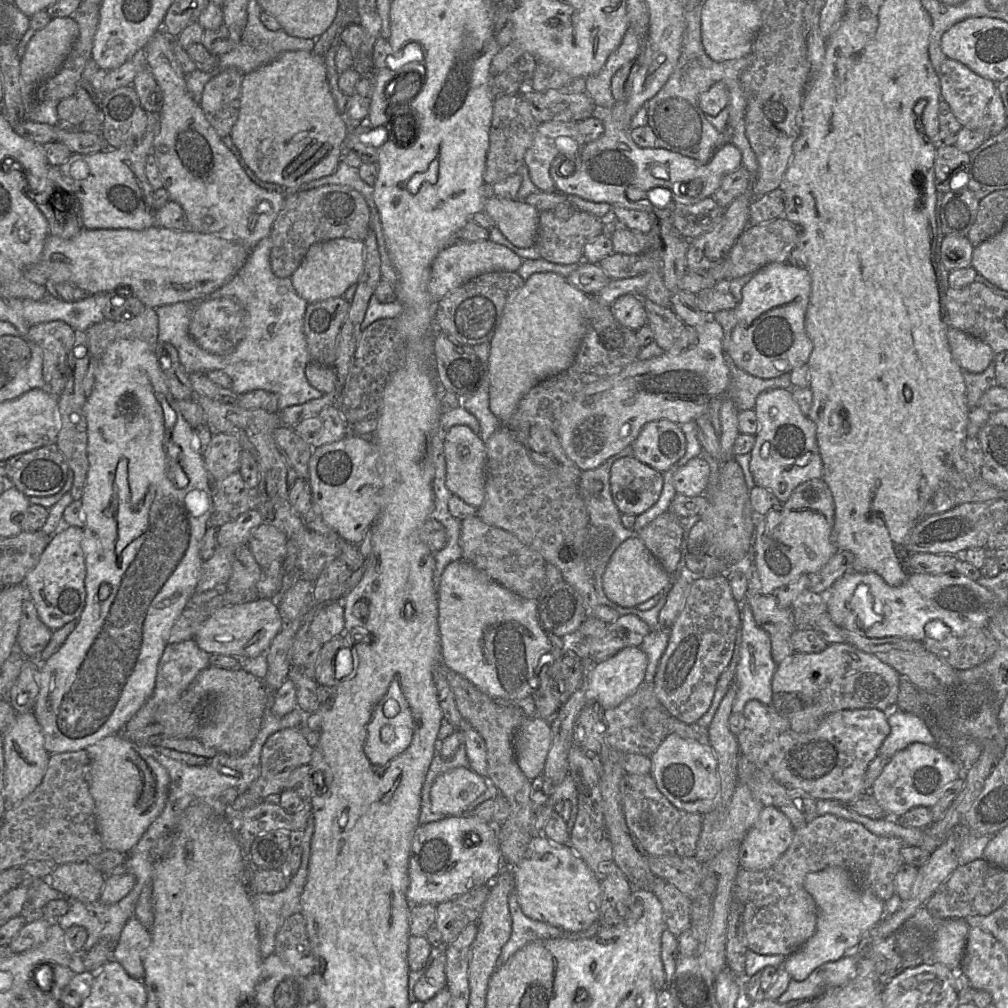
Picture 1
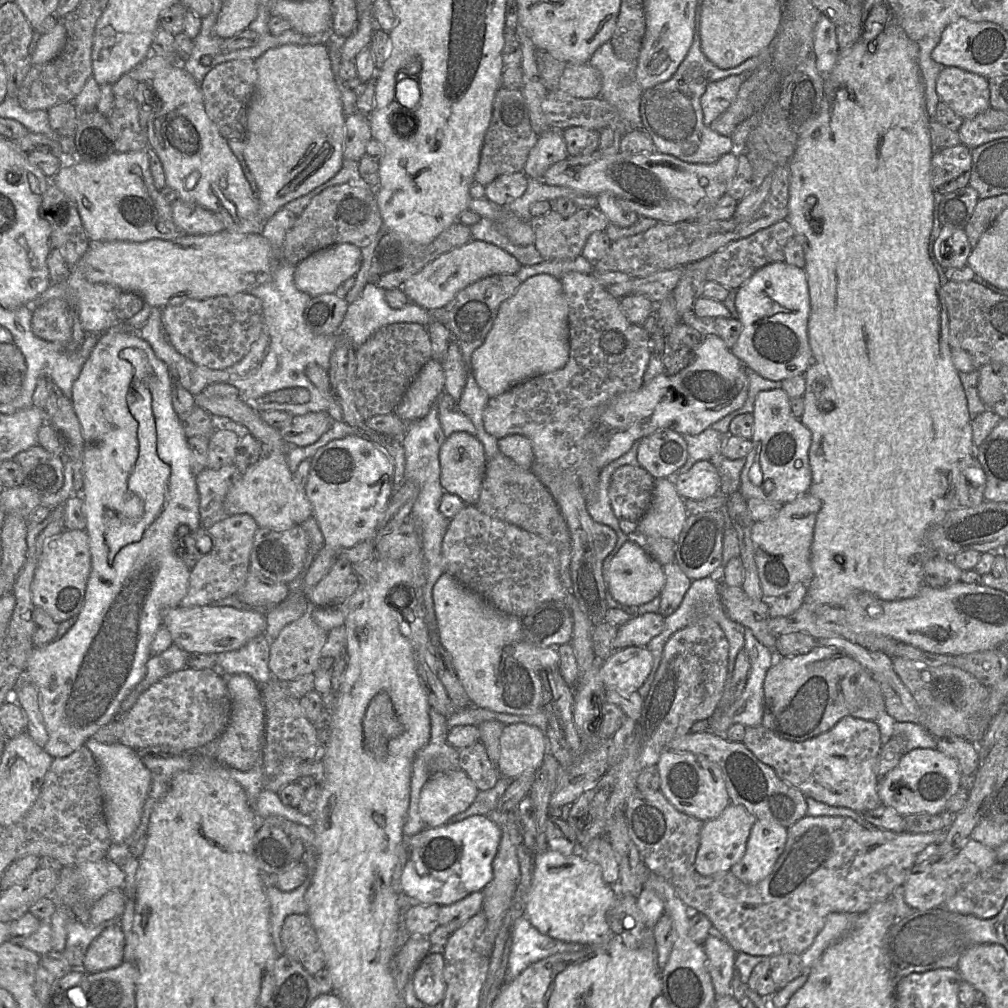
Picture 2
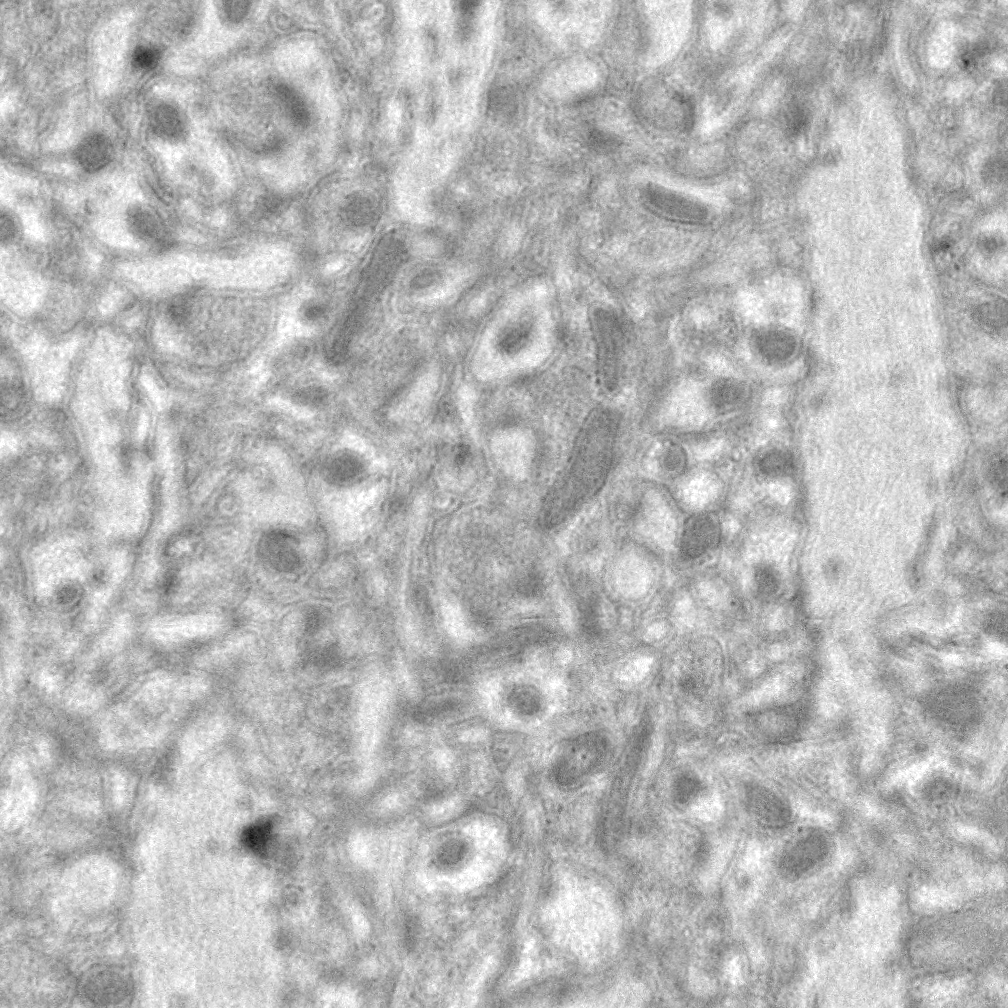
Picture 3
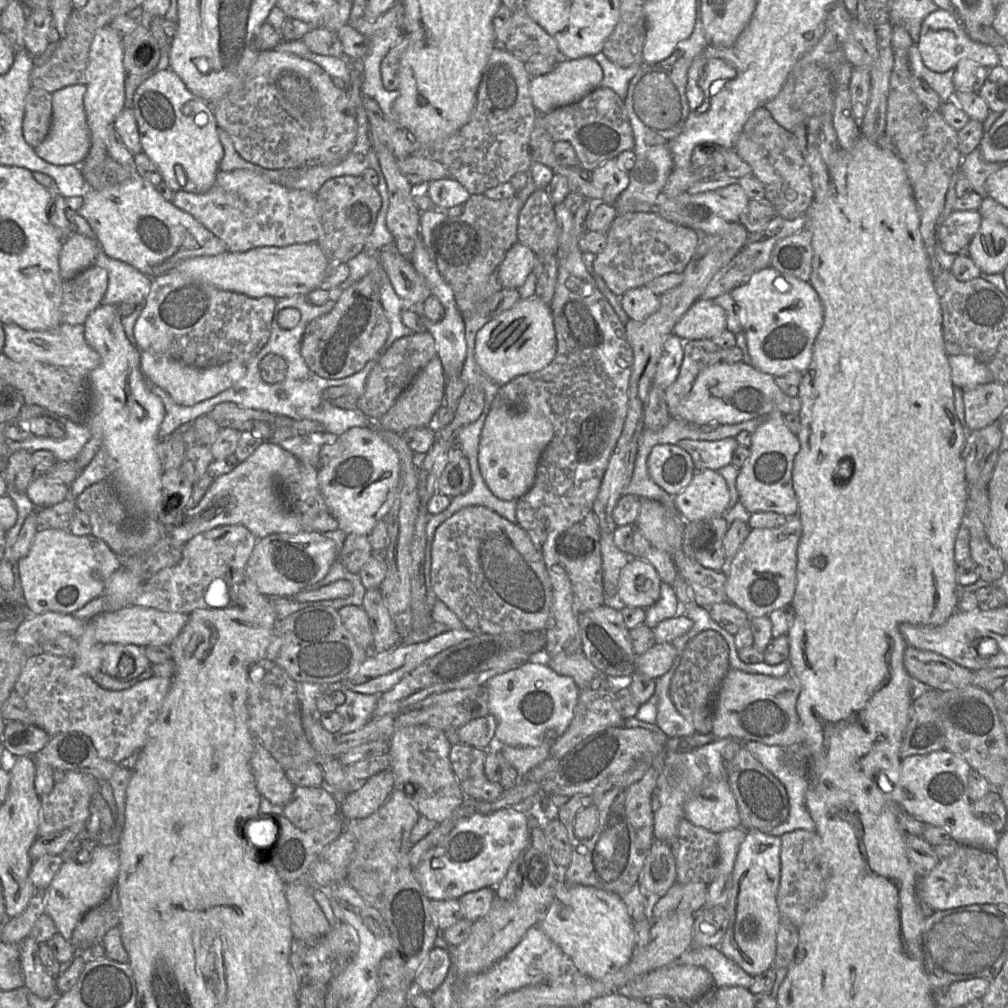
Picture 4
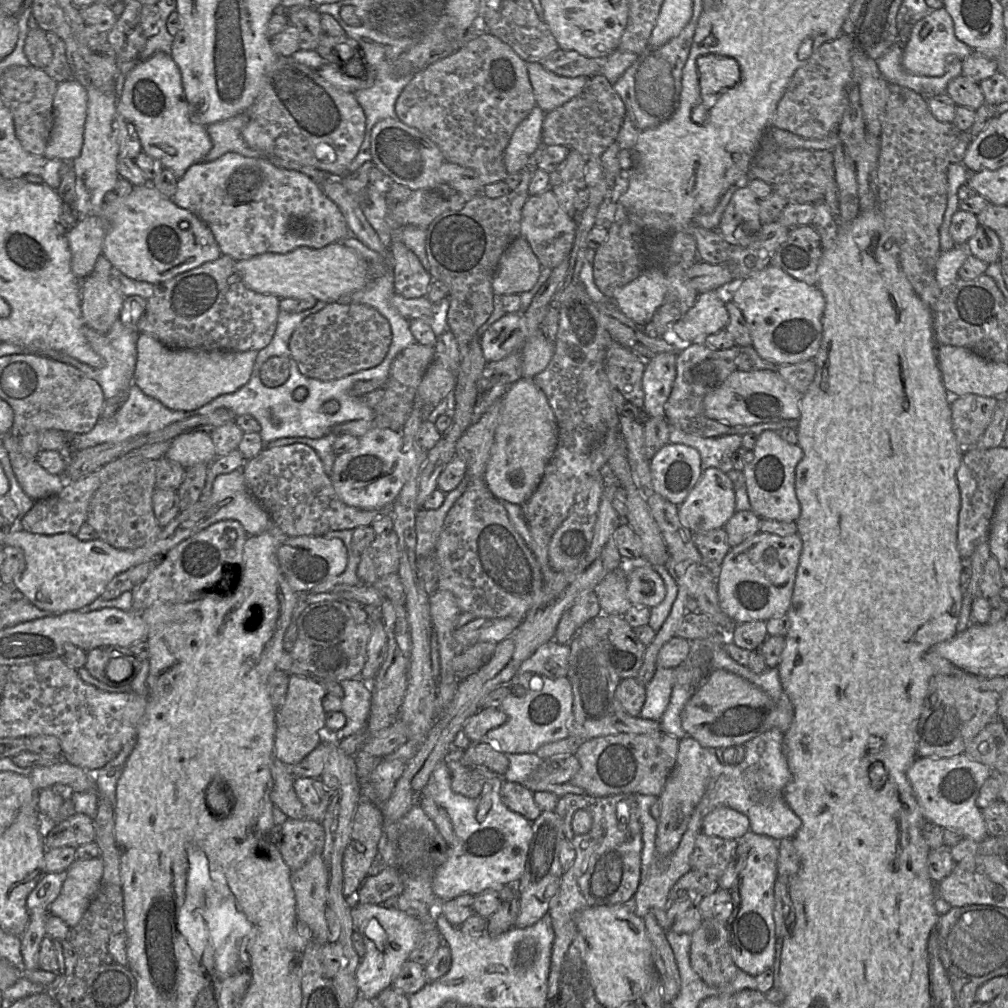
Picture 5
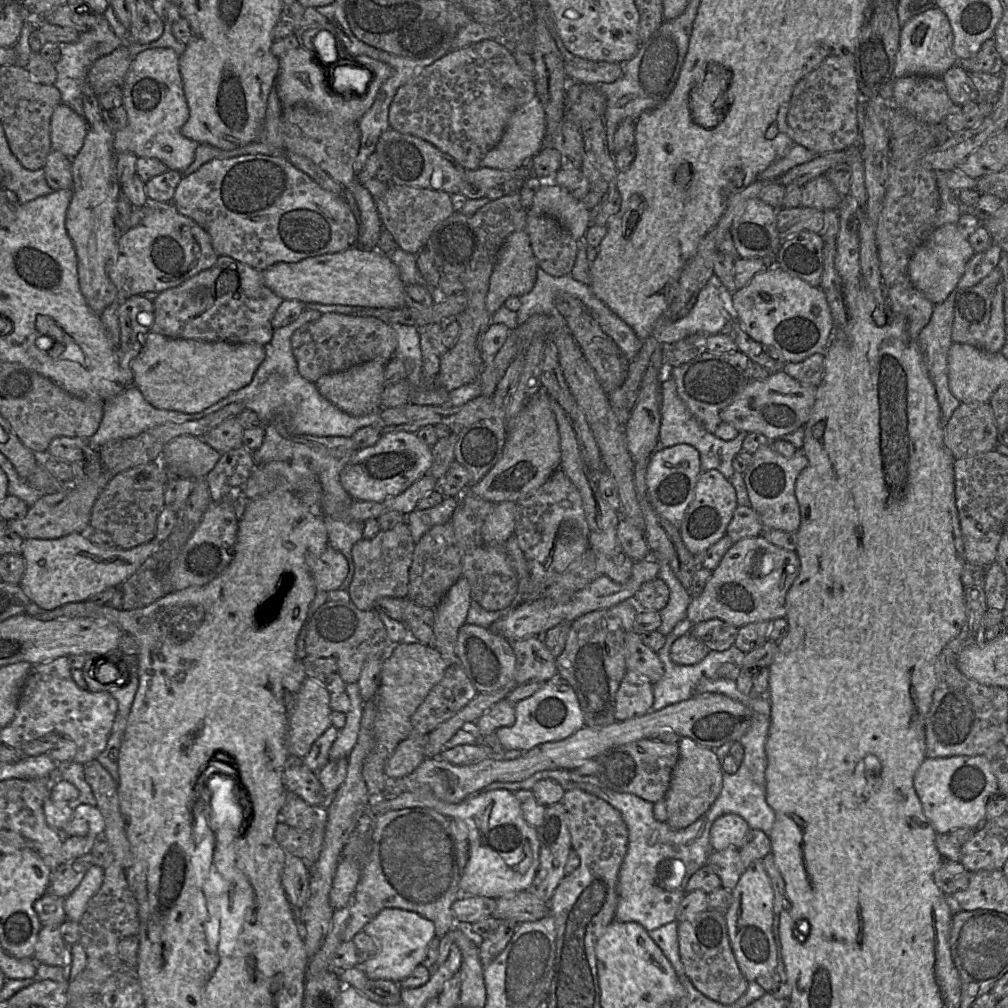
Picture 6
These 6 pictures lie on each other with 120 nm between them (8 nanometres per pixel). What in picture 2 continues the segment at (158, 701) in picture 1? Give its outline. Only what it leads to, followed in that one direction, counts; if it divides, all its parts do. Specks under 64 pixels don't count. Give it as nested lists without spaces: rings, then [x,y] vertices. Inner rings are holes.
[[[173,644],[158,655],[151,656],[146,665],[144,678],[130,691],[120,704],[118,716],[125,715],[138,697],[161,678],[184,669],[187,666],[188,653]]]

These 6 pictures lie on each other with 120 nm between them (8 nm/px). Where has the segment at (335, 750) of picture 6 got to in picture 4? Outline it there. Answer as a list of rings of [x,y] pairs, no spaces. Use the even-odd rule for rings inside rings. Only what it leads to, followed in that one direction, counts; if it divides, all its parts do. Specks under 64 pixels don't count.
[[[341,681],[331,683],[327,691],[339,690],[345,695],[345,702],[336,707],[343,719],[343,725],[336,735],[344,735],[359,730],[368,723],[381,694],[363,694],[347,688]]]

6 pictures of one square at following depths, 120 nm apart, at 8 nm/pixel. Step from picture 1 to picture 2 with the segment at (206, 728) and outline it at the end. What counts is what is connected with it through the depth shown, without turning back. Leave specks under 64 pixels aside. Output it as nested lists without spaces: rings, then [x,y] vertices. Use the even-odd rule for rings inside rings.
[[[246,674],[225,676],[231,698],[229,724],[222,735],[200,750],[211,755],[217,762],[240,771],[252,769],[263,755],[264,748],[264,707],[260,686]]]

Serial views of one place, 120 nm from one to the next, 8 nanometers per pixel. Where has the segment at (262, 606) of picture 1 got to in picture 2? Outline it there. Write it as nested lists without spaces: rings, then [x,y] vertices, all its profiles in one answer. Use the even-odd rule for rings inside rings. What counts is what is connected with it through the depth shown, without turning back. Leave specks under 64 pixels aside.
[[[177,606],[163,614],[163,627],[170,632],[173,643],[188,654],[218,654],[237,650],[254,637],[264,634],[266,613],[256,608],[238,609],[230,606]]]

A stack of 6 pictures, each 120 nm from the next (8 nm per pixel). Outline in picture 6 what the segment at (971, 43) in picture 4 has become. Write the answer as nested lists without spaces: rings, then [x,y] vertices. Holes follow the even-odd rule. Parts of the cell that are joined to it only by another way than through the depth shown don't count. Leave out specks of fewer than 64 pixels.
[[[937,6],[914,15],[900,31],[899,49],[896,54],[894,78],[906,75],[942,77],[958,57],[953,51],[953,32],[946,14]]]

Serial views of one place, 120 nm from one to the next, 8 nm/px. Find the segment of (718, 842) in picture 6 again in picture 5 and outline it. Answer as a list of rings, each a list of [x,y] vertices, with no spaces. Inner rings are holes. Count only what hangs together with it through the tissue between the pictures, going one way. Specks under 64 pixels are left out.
[[[717,807],[702,822],[702,832],[708,836],[739,841],[750,831],[746,815],[729,807]]]

